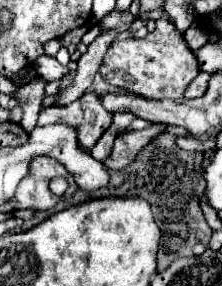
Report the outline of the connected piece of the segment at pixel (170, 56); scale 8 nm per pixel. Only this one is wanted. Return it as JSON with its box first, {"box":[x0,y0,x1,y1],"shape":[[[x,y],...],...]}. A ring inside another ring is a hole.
{"box":[100,18,200,100],"shape":[[[158,18],[156,30],[144,38],[130,36],[124,40],[114,40],[100,66],[100,74],[108,84],[122,86],[152,100],[180,100],[184,88],[198,76],[198,72],[200,66],[196,56],[184,42],[184,36],[174,28],[174,24],[168,18]]]}

